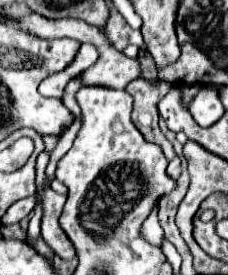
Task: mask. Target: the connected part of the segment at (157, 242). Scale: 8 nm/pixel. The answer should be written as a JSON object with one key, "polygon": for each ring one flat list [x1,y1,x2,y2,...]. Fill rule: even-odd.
{"polygon":[[155,208,155,210,149,214,149,218,143,222,143,226,141,226,141,236,143,236,149,244,153,244,153,246,157,246,157,248,163,246,165,236,163,236,163,230,161,230,161,226,159,226,159,222,157,222,157,208]]}

